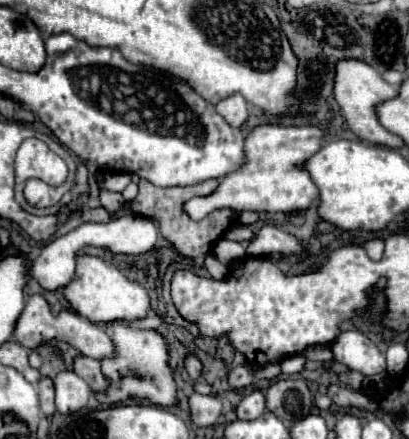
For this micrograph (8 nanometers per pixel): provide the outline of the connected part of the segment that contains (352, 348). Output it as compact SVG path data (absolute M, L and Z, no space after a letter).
M359 330L341 332L331 344L333 356L337 362L345 364L351 370L357 370L365 376L375 376L385 372L386 359L377 346Z

